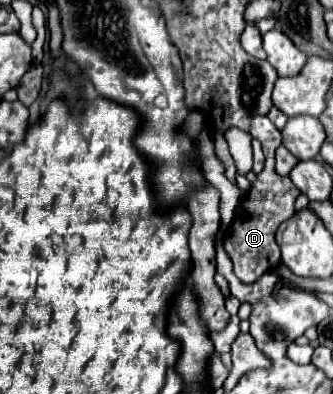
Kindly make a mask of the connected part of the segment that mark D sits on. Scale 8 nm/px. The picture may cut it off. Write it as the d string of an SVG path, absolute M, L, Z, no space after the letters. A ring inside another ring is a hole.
M253 116L251 120L251 136L255 136L263 144L265 154L265 168L257 174L255 182L251 182L249 192L241 198L237 210L235 210L235 226L229 226L225 232L225 250L229 252L235 274L241 282L253 284L259 280L265 272L271 272L279 266L279 246L275 242L275 230L281 222L289 220L295 214L295 200L301 194L291 178L279 176L275 172L275 150L281 146L281 132L275 128L275 124L267 116Z

